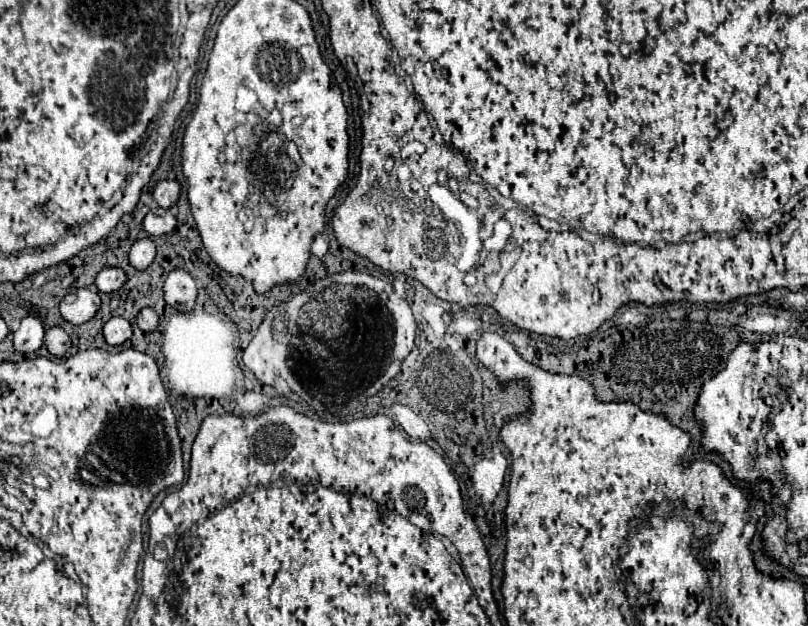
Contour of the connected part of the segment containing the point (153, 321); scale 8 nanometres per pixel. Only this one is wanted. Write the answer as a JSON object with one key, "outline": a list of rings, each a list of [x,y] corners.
{"outline":[[[144,307],[138,317],[136,317],[136,323],[142,331],[154,331],[158,327],[158,315],[152,307]]]}

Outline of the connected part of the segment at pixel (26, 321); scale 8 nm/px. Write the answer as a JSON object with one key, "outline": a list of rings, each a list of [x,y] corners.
{"outline":[[[24,317],[20,329],[14,333],[14,349],[20,353],[34,353],[44,345],[44,327],[38,317]]]}

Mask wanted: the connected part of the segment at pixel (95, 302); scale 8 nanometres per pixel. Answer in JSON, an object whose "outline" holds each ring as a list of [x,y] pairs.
{"outline":[[[70,289],[60,301],[60,313],[66,321],[80,325],[90,321],[100,309],[100,295],[94,289]]]}

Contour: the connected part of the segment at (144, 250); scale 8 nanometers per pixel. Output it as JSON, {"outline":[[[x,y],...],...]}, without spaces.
{"outline":[[[148,237],[136,241],[132,245],[132,249],[130,249],[130,265],[136,267],[136,269],[140,269],[140,271],[146,269],[148,265],[152,265],[154,257],[156,257],[156,245]]]}

